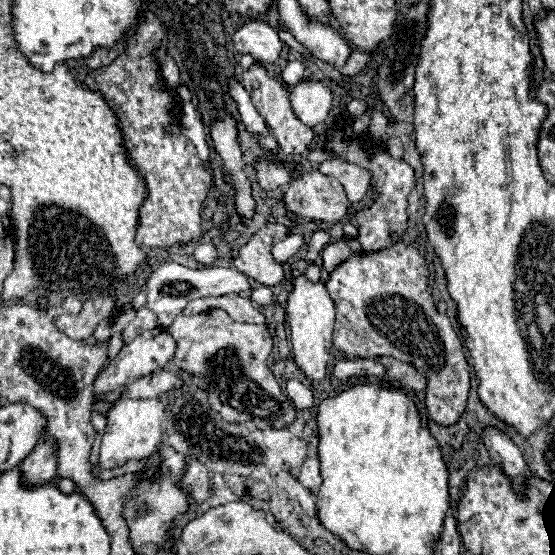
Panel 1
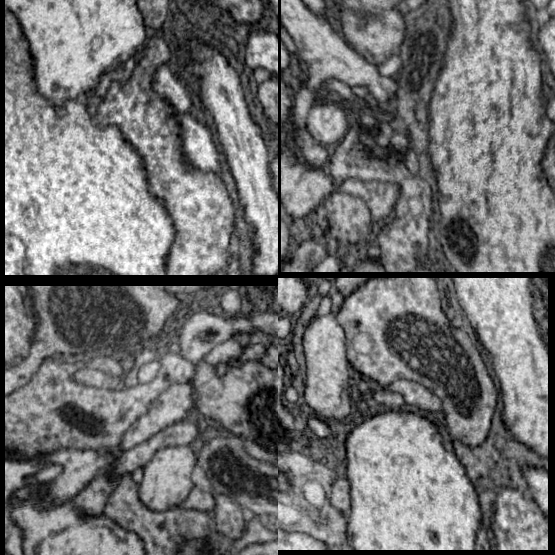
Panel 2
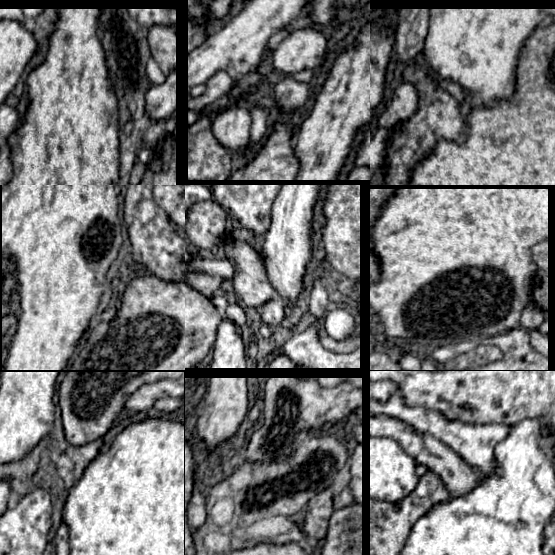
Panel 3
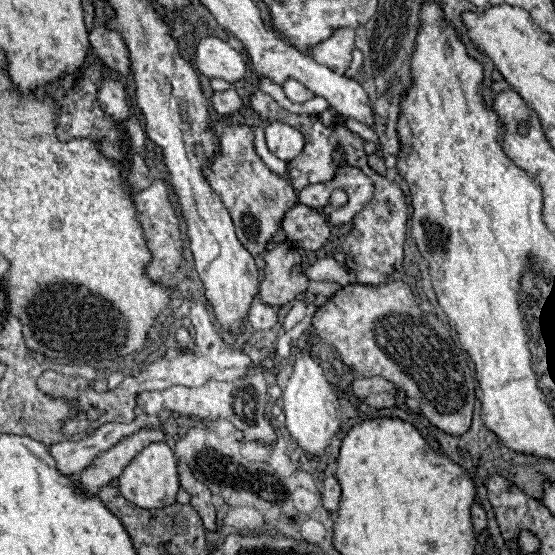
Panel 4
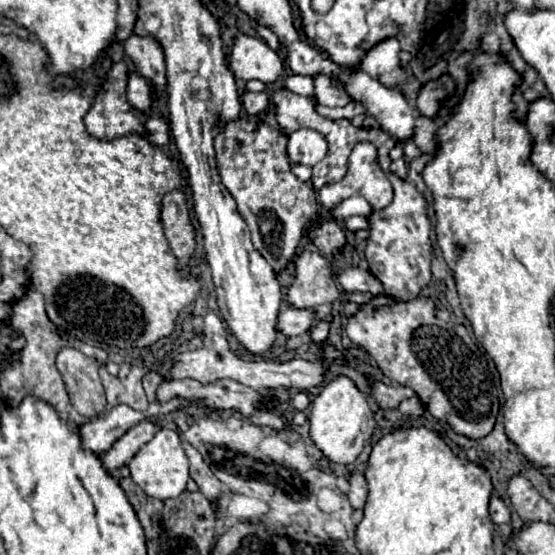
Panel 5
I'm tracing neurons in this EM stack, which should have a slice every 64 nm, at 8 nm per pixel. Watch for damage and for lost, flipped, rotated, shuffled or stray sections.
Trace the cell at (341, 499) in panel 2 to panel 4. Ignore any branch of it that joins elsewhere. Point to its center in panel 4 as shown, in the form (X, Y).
(331, 494)

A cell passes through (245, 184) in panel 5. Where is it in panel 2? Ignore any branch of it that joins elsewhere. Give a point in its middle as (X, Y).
(301, 189)

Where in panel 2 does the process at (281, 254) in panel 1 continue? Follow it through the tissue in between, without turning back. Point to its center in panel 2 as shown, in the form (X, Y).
(333, 267)

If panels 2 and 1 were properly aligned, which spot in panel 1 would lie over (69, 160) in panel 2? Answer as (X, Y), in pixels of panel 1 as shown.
(55, 112)

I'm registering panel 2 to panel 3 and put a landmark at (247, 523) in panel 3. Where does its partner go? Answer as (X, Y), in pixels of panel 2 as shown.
(287, 503)

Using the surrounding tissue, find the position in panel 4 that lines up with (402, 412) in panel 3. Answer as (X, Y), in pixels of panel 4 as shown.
(135, 425)

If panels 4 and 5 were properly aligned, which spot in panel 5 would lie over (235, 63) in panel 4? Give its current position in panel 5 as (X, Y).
(274, 68)

